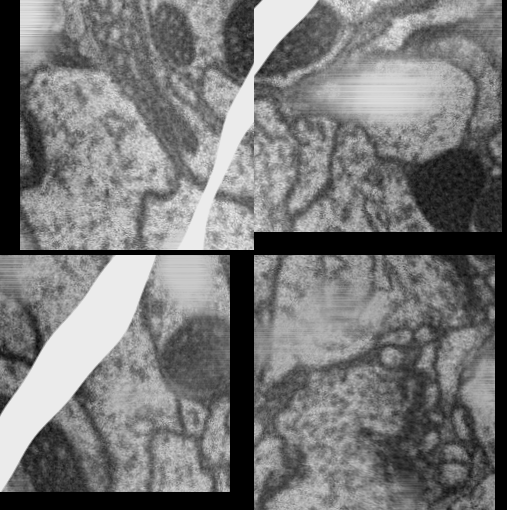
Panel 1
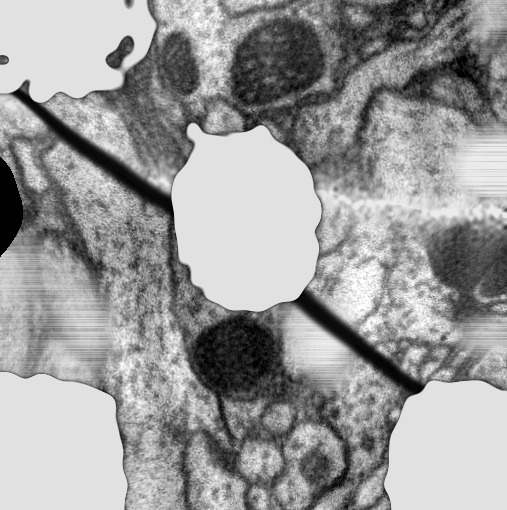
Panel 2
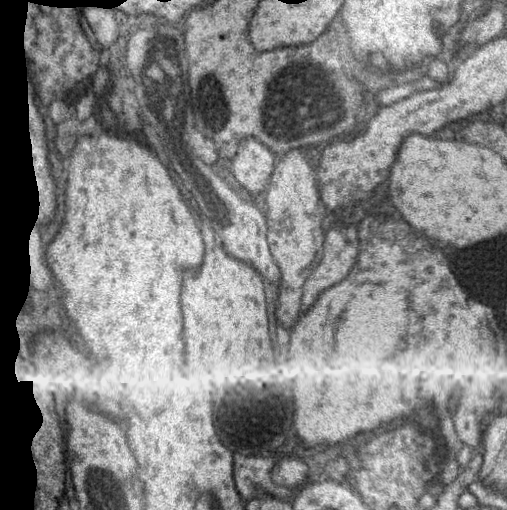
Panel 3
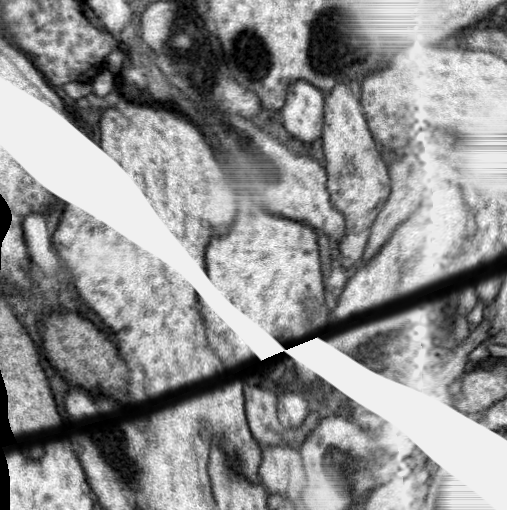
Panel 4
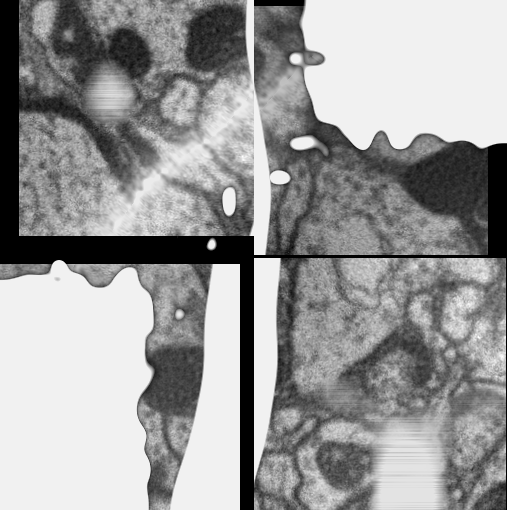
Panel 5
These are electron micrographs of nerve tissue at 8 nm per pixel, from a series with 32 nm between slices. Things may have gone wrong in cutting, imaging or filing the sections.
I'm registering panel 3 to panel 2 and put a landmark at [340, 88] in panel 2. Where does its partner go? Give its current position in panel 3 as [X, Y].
[366, 132]

